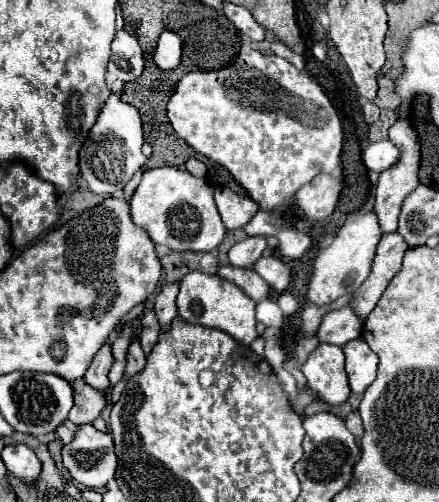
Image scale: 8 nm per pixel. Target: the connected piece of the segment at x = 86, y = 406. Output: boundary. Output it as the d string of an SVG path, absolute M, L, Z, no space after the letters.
M83 384L79 390L75 390L75 404L69 410L69 420L75 426L91 424L101 414L103 408L105 408L105 394Z

